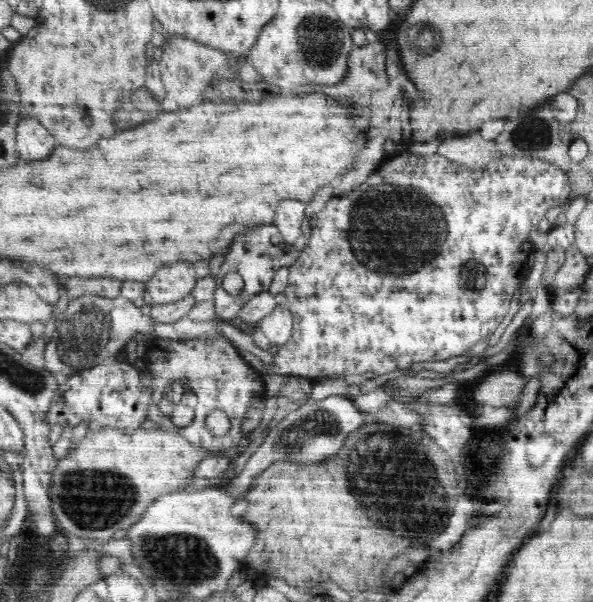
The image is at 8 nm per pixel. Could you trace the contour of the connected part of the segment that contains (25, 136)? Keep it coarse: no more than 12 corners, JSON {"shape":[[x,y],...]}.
{"shape":[[41,121],[17,123],[16,146],[23,160],[47,158],[55,138]]}

